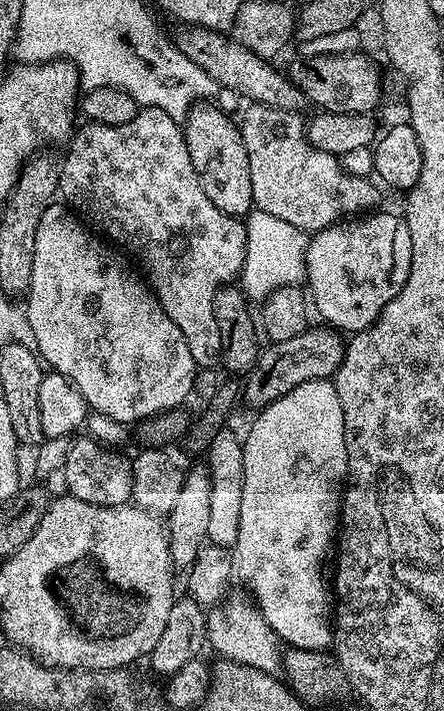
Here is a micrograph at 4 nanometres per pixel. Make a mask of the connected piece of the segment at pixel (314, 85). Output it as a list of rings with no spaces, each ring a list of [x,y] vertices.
[[[360,50],[339,51],[332,55],[311,56],[309,58],[291,54],[283,57],[284,76],[304,93],[309,101],[317,104],[317,109],[325,112],[371,113],[372,107],[380,100],[380,88],[368,69],[368,60]]]

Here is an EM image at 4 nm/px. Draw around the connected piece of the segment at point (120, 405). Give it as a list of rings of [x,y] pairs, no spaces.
[[[53,202],[46,210],[46,214],[42,214],[42,222],[38,222],[38,234],[34,238],[34,274],[26,293],[26,299],[28,299],[26,311],[30,330],[34,330],[36,339],[34,348],[39,359],[51,371],[61,372],[66,378],[70,378],[78,386],[78,390],[82,390],[82,398],[86,398],[89,409],[93,413],[101,412],[102,415],[109,416],[110,419],[117,420],[120,424],[133,423],[132,425],[135,425],[141,420],[148,419],[149,416],[156,416],[160,412],[167,411],[169,408],[181,407],[185,403],[183,400],[188,395],[190,397],[193,395],[198,371],[194,358],[190,358],[190,346],[186,346],[186,338],[182,338],[182,330],[178,326],[174,326],[174,322],[170,322],[170,314],[166,314],[164,307],[157,302],[156,293],[145,283],[141,273],[135,267],[132,269],[123,260],[125,257],[115,247],[105,243],[99,235],[91,236],[76,219],[78,216],[75,211],[69,210],[63,203]]]

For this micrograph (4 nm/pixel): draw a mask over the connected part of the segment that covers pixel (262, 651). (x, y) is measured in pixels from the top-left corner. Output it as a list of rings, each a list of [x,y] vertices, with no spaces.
[[[247,591],[230,592],[221,595],[207,613],[210,648],[217,652],[217,657],[254,666],[263,672],[279,673],[282,668],[282,650],[278,648],[280,644],[276,633]]]

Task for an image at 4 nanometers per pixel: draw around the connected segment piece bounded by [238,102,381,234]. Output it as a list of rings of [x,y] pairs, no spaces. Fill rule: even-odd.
[[[252,102],[249,105],[244,112],[244,121],[241,119],[238,127],[250,158],[252,203],[259,211],[274,214],[274,218],[290,222],[290,226],[301,228],[305,234],[315,234],[353,214],[367,213],[379,205],[376,203],[380,200],[381,189],[375,183],[372,185],[366,177],[347,172],[335,155],[316,148],[308,140],[306,120],[299,116],[299,111],[277,110],[264,102]]]

